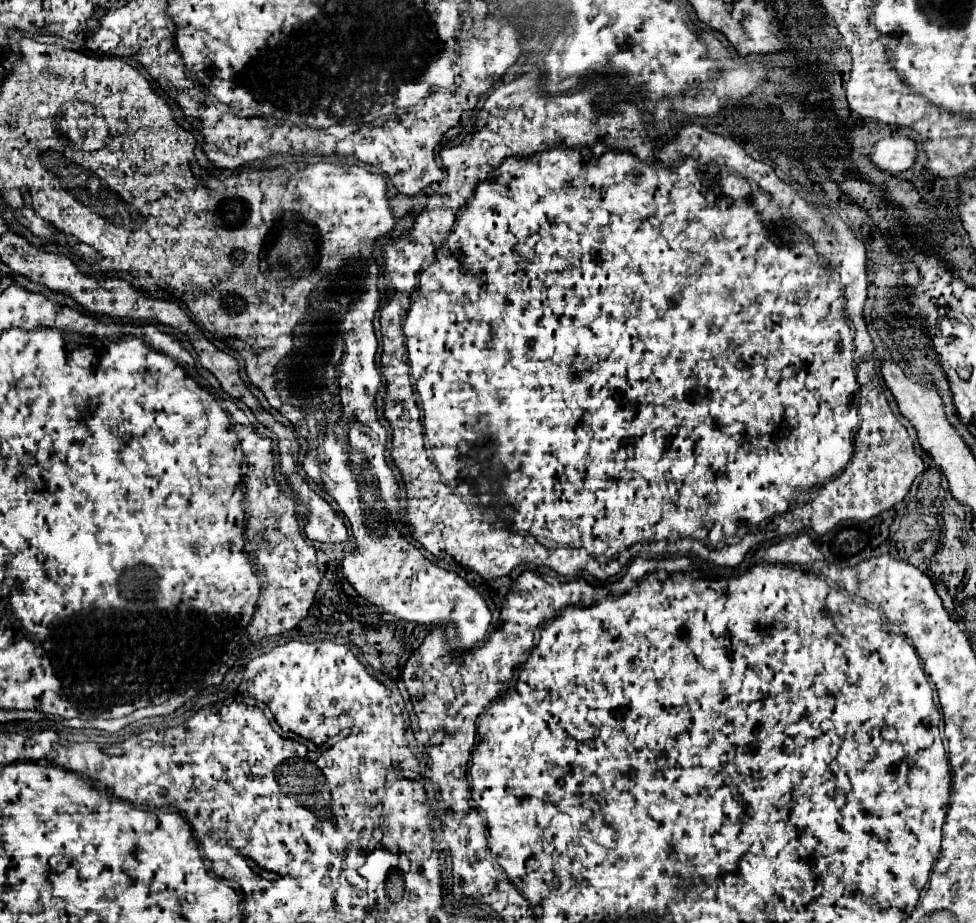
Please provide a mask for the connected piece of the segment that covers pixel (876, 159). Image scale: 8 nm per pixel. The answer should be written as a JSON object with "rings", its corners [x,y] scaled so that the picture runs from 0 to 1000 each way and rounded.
{"rings":[[[916,145],[904,150],[893,158],[891,173],[910,189],[922,189],[930,184],[939,169],[939,156],[930,147]]]}

